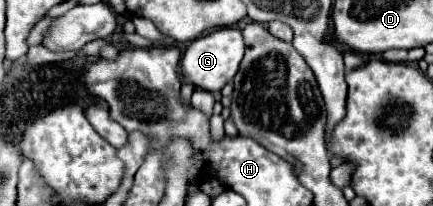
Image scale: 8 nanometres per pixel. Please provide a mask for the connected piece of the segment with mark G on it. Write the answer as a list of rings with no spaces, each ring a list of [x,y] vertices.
[[[235,27],[215,29],[209,35],[195,39],[187,47],[187,51],[183,53],[183,59],[181,59],[181,69],[183,69],[183,75],[189,81],[193,81],[195,87],[215,93],[215,91],[221,91],[223,85],[235,77],[239,63],[243,59],[243,53],[245,53],[245,43],[243,43],[243,33],[239,29],[235,29]]]

